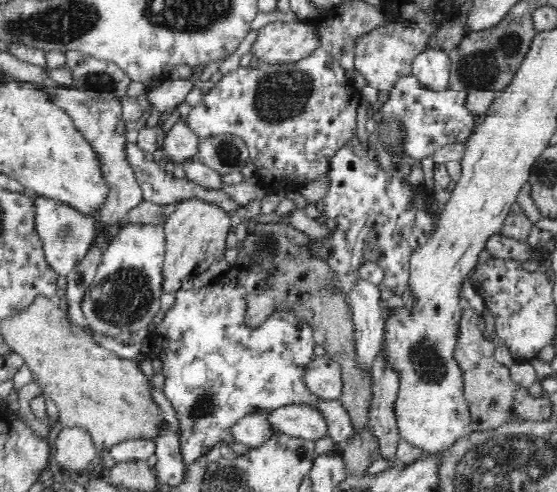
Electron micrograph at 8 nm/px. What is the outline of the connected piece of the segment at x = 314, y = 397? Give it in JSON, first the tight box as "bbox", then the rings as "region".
{"bbox":[150,265,320,466],"region":[[[229,265],[206,287],[179,290],[176,302],[165,313],[165,317],[151,332],[150,354],[161,360],[161,371],[165,377],[164,394],[176,410],[181,435],[181,452],[190,466],[201,459],[213,461],[221,447],[233,447],[237,443],[233,428],[251,411],[277,411],[289,406],[317,406],[320,395],[309,390],[307,375],[315,359],[315,336],[313,326],[305,316],[297,314],[293,307],[277,303],[273,313],[259,326],[245,323],[247,297],[253,289],[269,289],[275,271],[262,268]]]}

